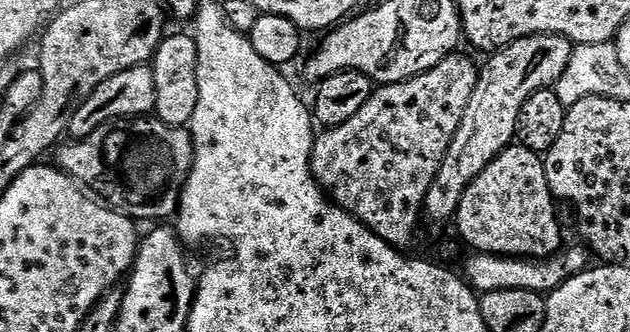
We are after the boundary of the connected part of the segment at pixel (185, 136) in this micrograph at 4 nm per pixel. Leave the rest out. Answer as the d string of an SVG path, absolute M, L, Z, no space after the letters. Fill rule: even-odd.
M139 116L129 120L115 120L96 128L87 138L79 138L57 147L56 165L95 199L101 200L112 210L118 210L129 218L154 222L157 218L173 219L178 212L178 202L194 163L194 145L189 129L169 126L154 116Z

